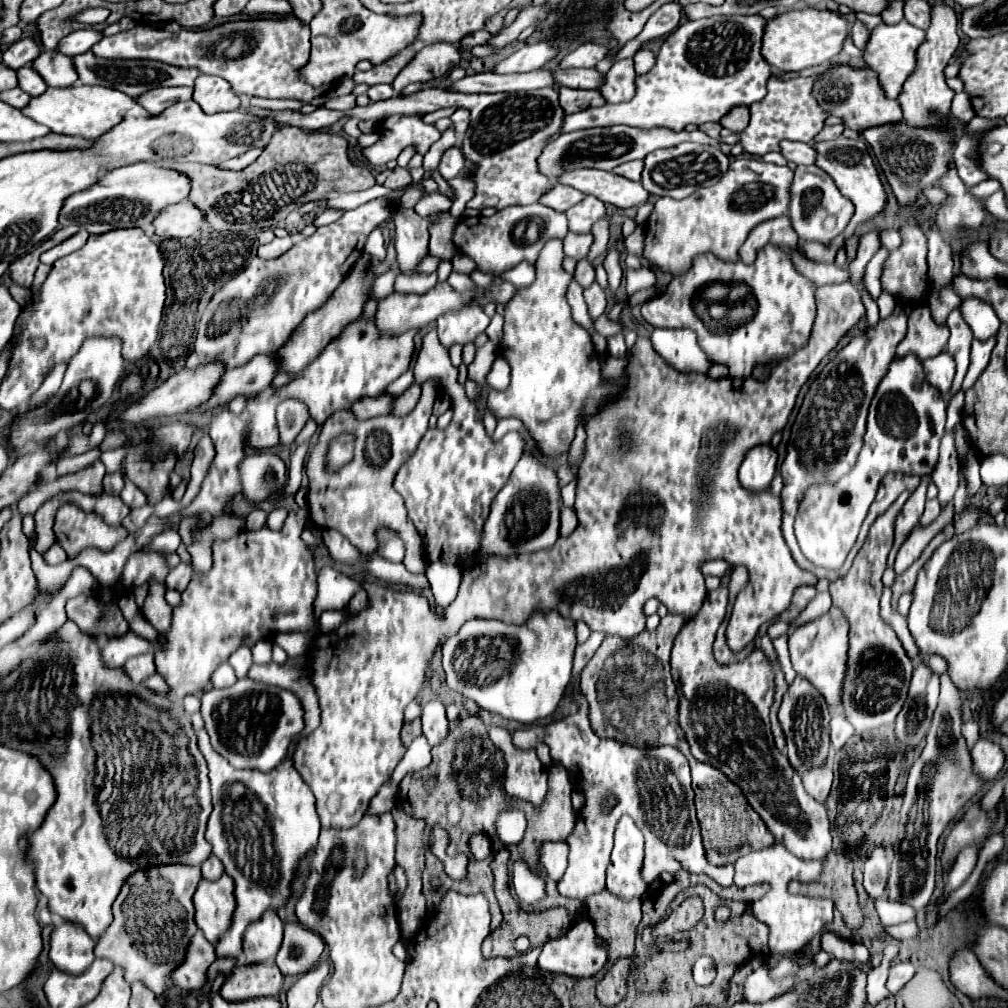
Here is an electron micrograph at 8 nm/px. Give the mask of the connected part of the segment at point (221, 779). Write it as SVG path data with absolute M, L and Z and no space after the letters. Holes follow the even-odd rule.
M205 729L199 731L199 749L209 765L213 795L207 841L213 845L213 853L221 859L225 873L231 875L237 885L237 913L233 915L233 929L217 941L217 957L239 957L245 929L251 923L257 923L267 909L277 911L289 901L297 867L317 845L319 817L315 813L315 797L291 761L283 761L269 773L235 769L229 761L225 761L225 757L211 749ZM237 781L255 795L223 795L225 785L233 785Z

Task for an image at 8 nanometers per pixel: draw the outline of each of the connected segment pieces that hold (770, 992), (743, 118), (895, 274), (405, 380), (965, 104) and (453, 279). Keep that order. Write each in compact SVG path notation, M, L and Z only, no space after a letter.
M762 965L745 980L743 995L748 1002L763 1003L791 991L795 985L797 985L797 975L789 975L782 980L773 980L770 977L770 968Z
M741 107L741 109L733 109L733 113L729 113L729 117L721 119L721 125L733 133L741 133L749 123L749 109Z
M901 227L903 243L887 257L887 293L903 295L907 301L921 301L927 293L927 237L917 229Z
M407 371L407 373L401 375L397 381L393 381L393 383L385 389L385 393L387 393L387 395L399 395L399 393L403 393L411 383L413 383L413 373Z
M957 93L955 99L953 99L951 113L953 113L953 117L955 117L957 121L969 123L969 121L975 117L975 111L973 111L973 105L971 105L969 95L965 95L965 93Z
M451 273L451 275L449 275L449 285L451 285L457 293L463 293L463 291L475 287L473 279L471 279L469 275L463 275L463 273Z

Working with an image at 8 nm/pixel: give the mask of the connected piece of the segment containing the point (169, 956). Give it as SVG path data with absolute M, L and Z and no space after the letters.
M159 865L153 869L145 869L133 873L129 881L123 885L119 897L113 903L113 923L101 935L95 945L95 957L109 959L113 965L121 965L125 969L125 979L129 983L143 983L147 985L157 997L165 997L171 989L171 973L185 961L185 953L189 947L191 937L197 933L195 925L195 907L193 907L193 893L201 881L201 869L191 865Z

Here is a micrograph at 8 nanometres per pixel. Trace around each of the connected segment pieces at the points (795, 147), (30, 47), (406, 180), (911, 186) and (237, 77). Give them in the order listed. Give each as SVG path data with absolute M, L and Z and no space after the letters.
M783 141L781 153L787 157L787 161L793 161L797 165L815 165L817 151L809 143L801 141Z
M25 37L25 39L19 39L17 43L9 45L3 51L3 63L11 69L19 69L27 63L33 63L39 53L41 53L41 47L33 39Z
M395 167L393 171L385 169L381 173L377 173L377 185L383 185L387 189L399 189L399 187L407 187L411 183L411 175L409 175L409 169L401 169L401 167Z
M905 123L869 129L863 133L863 137L873 147L875 159L901 205L911 205L913 197L919 197L925 187L931 187L937 177L945 173L945 163L949 161L953 151L949 149L947 133L925 133L925 129L907 129Z
M297 17L229 21L205 31L181 29L179 33L167 33L161 29L153 29L151 25L135 25L129 31L101 39L97 45L93 45L91 51L95 57L103 57L103 59L155 59L155 61L165 61L169 65L197 65L201 73L217 75L229 81L237 95L257 95L269 99L299 99L307 103L313 97L329 91L329 89L309 89L301 81L301 77L297 77L297 69L305 65L305 61L309 59L309 27L303 25Z

